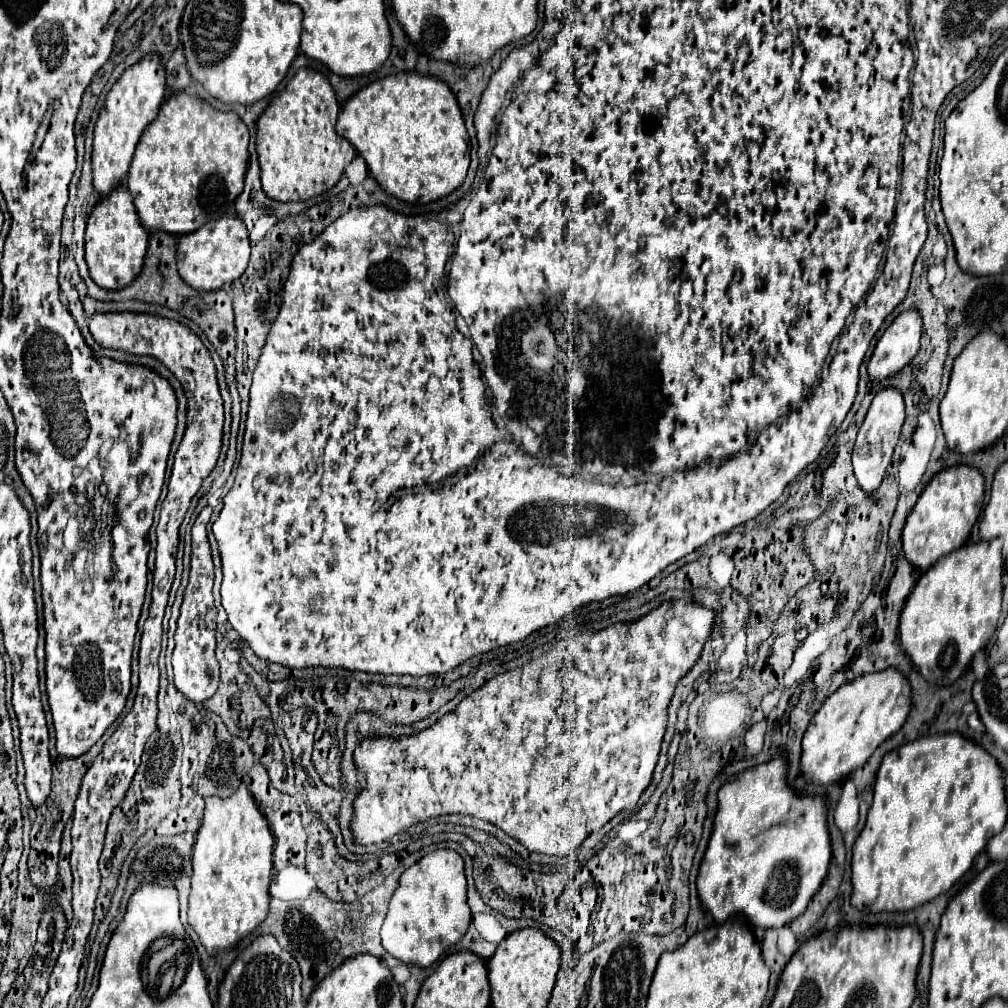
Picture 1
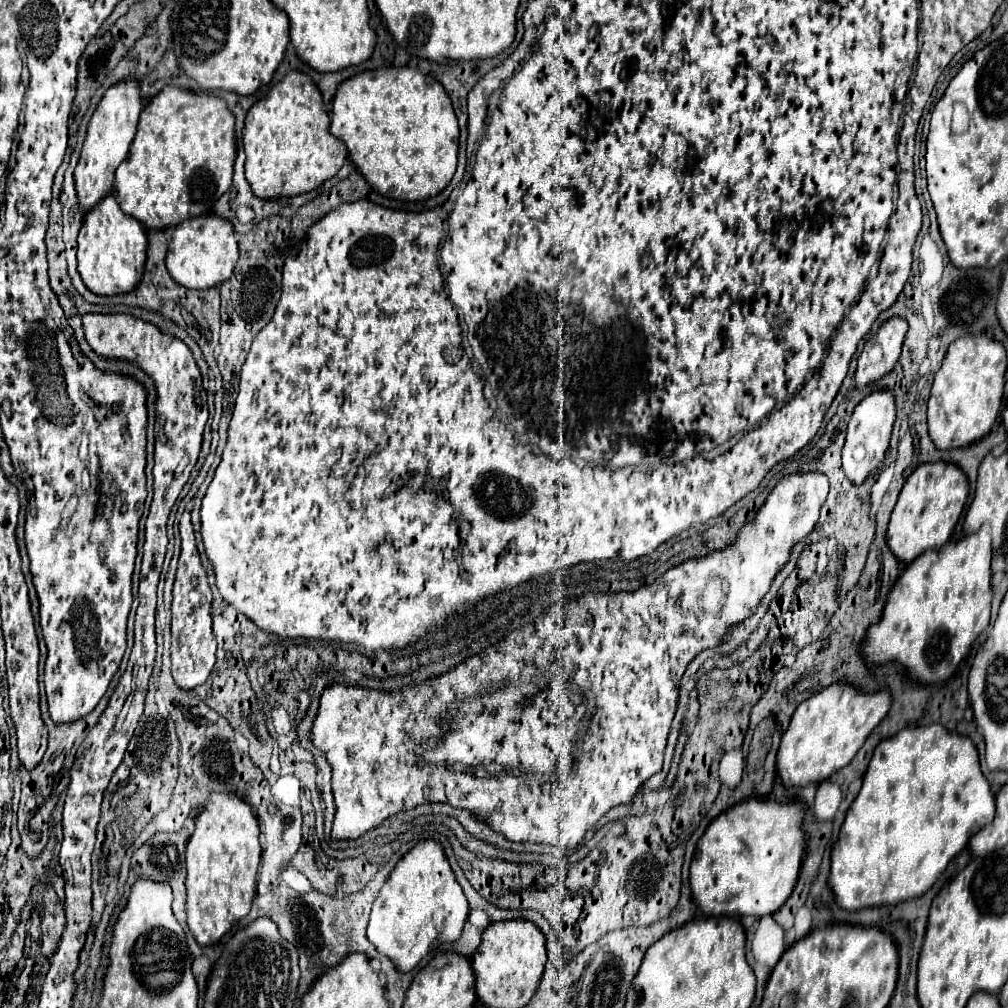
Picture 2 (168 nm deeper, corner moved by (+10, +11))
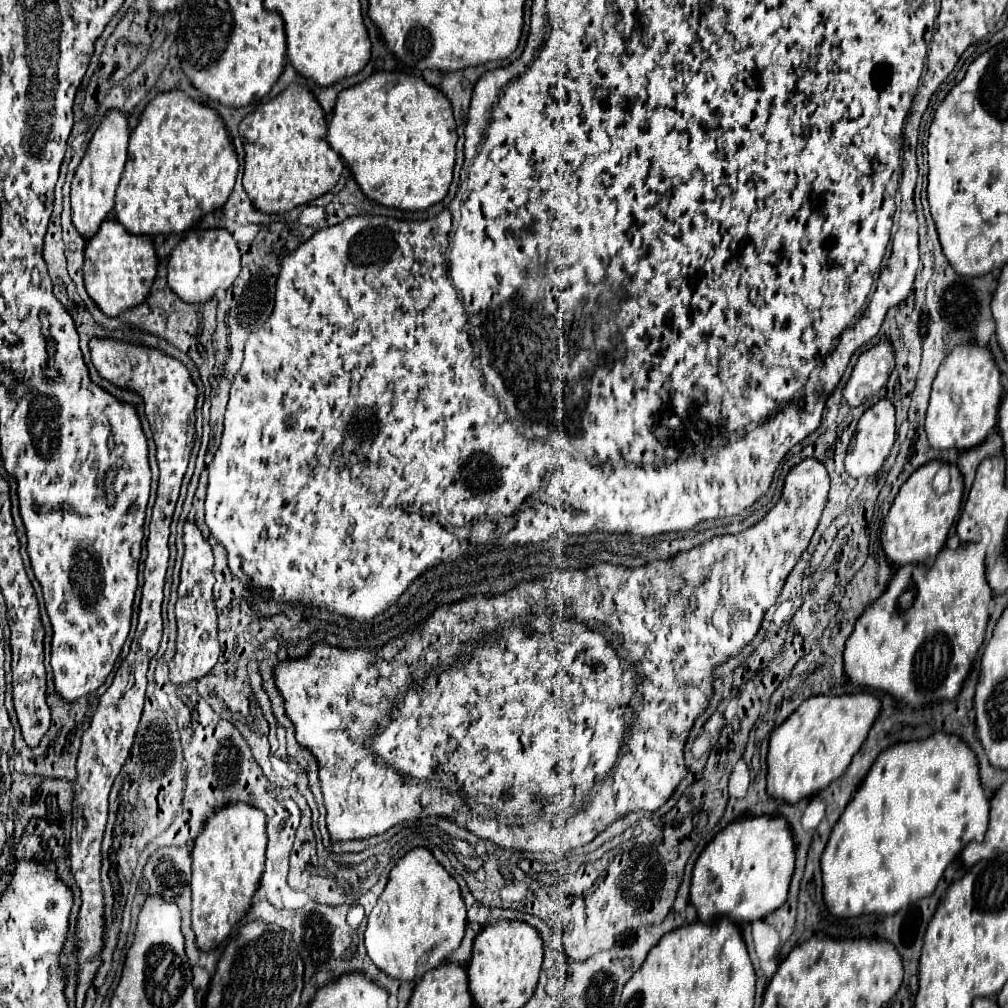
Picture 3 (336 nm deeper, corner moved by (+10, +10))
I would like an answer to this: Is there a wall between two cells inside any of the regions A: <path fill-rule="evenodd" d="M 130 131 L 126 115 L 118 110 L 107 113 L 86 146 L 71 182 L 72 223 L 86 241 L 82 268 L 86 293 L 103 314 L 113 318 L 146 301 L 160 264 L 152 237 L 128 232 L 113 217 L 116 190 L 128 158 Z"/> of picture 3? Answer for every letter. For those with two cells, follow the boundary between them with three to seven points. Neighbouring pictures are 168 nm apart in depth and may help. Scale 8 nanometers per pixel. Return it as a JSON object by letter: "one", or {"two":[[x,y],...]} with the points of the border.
{"A":{"two":[[112,216],[106,218],[100,224],[100,228],[90,238],[85,240]]}}

